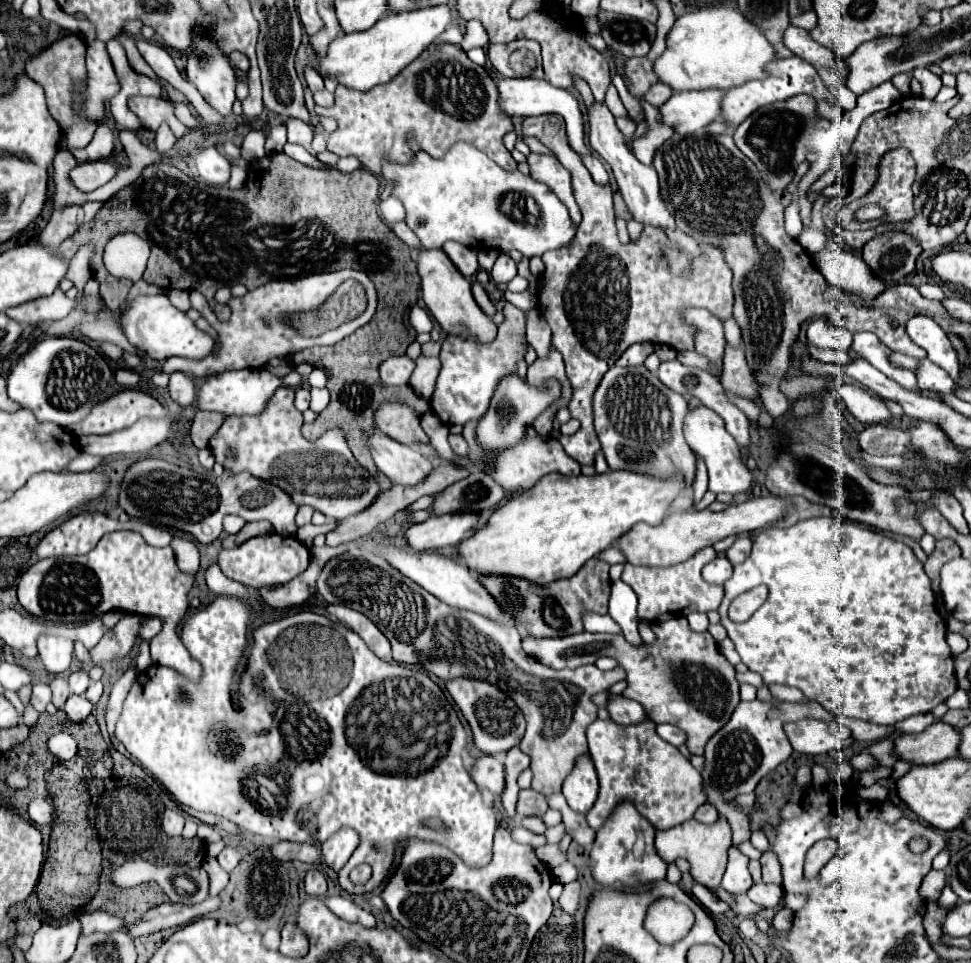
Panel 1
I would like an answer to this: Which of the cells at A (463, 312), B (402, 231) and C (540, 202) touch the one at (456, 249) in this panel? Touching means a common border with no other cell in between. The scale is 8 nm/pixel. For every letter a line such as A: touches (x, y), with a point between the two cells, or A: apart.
A: touches (455, 265)
B: apart
C: touches (460, 243)

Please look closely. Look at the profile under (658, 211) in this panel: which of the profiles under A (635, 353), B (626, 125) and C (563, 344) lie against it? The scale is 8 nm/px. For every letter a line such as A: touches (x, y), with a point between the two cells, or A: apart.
A: apart
B: touches (623, 135)
C: touches (656, 227)

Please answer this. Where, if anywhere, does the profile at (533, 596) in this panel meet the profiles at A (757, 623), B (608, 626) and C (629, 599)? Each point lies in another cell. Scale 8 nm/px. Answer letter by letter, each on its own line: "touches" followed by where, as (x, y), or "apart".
A: apart
B: touches (593, 612)
C: touches (609, 597)

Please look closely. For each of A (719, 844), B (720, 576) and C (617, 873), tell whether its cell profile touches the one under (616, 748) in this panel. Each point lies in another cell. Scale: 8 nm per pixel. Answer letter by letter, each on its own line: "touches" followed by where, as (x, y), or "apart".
A: touches (675, 825)
B: apart
C: touches (636, 811)

